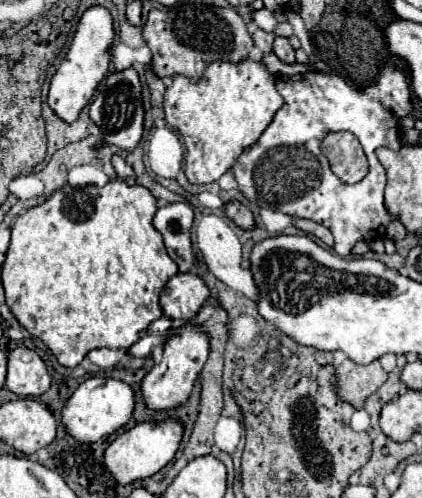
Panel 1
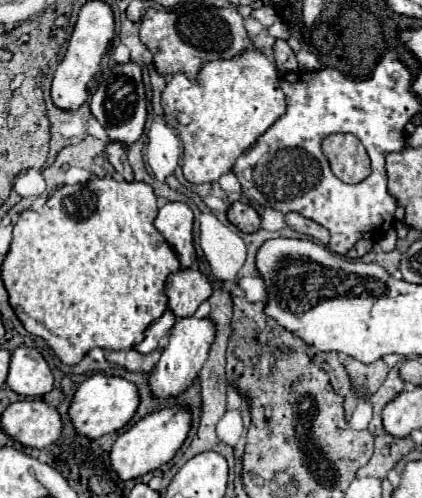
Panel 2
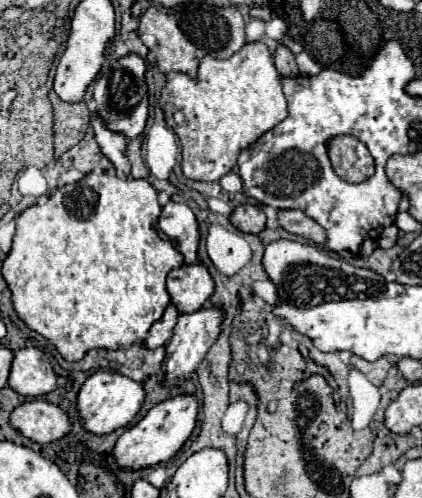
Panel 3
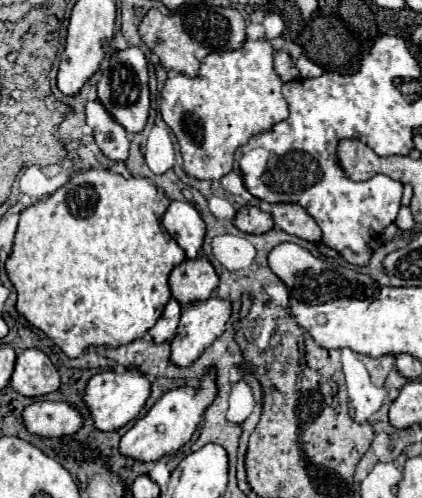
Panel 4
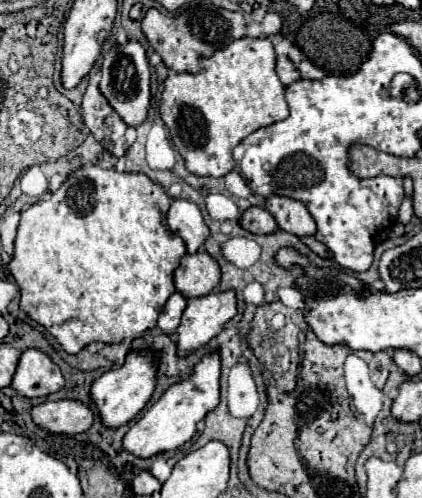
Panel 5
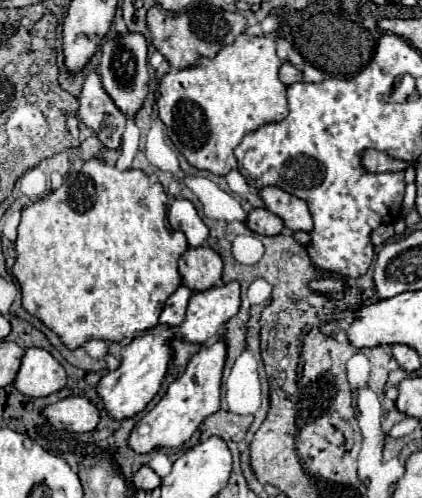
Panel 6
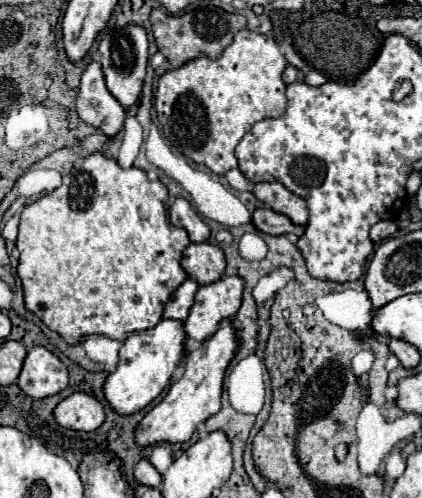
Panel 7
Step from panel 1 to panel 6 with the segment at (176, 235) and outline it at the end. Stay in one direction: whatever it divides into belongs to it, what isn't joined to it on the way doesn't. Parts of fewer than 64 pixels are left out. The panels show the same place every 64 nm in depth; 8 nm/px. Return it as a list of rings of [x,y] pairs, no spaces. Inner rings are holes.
[[[176,198],[168,210],[168,222],[174,230],[184,232],[190,248],[202,246],[208,238],[208,226],[202,222],[196,206],[190,200]]]

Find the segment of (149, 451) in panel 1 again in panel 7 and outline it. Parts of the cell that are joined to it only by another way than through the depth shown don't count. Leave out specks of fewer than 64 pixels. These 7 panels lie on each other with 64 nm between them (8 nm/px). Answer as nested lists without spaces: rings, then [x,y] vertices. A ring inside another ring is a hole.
[[[222,320],[216,334],[208,340],[204,340],[196,350],[192,350],[186,356],[186,370],[184,376],[176,382],[172,382],[168,394],[162,398],[158,406],[154,406],[138,424],[134,440],[140,448],[170,442],[170,444],[182,444],[192,438],[196,426],[200,422],[206,422],[210,416],[214,416],[220,410],[220,396],[222,396],[222,378],[226,372],[226,366],[230,364],[232,356],[236,352],[236,332],[232,332],[232,322]]]

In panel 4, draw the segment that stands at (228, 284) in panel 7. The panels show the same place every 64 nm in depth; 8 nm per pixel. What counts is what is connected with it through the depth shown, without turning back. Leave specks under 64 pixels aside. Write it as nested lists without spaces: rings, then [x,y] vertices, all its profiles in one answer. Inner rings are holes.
[[[212,296],[204,302],[196,302],[196,304],[186,306],[182,310],[176,336],[170,342],[170,362],[180,368],[192,366],[200,358],[200,354],[226,330],[224,326],[228,322],[228,318],[230,318],[230,304],[228,304],[228,300],[222,300],[218,296]]]

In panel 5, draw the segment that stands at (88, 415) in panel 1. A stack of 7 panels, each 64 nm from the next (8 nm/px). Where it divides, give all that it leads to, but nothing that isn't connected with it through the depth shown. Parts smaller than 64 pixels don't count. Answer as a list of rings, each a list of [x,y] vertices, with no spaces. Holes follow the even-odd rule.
[[[150,350],[130,352],[124,366],[118,370],[106,370],[92,382],[90,396],[98,408],[100,420],[106,428],[118,428],[134,420],[134,416],[148,404],[156,386],[156,354]]]

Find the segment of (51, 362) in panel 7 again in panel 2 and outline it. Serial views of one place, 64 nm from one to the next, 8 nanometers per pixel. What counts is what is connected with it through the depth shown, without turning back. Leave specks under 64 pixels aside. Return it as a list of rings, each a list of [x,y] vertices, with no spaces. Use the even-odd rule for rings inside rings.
[[[20,346],[12,352],[6,386],[20,396],[44,396],[52,390],[54,376],[36,348]]]

